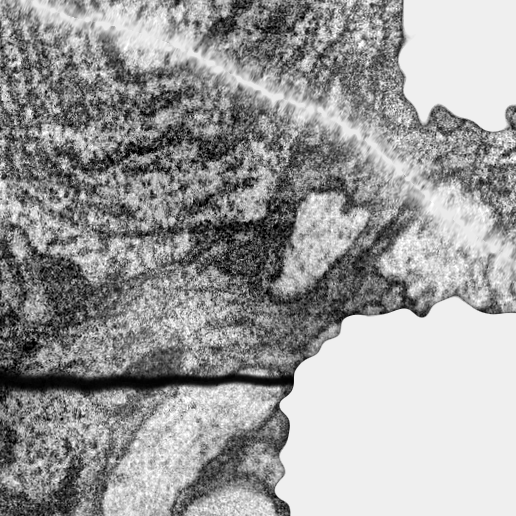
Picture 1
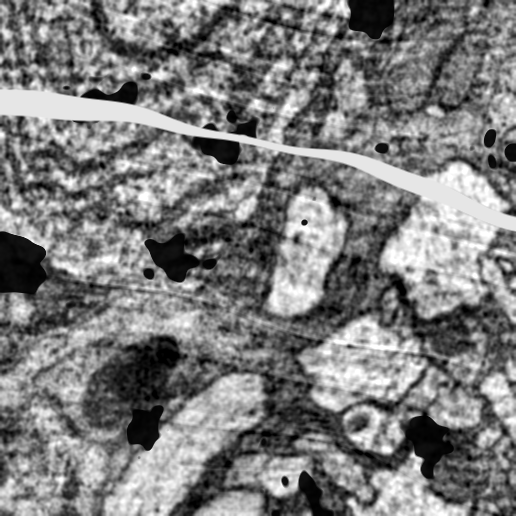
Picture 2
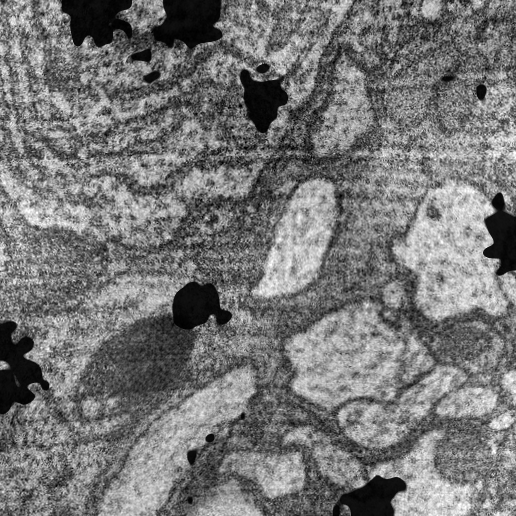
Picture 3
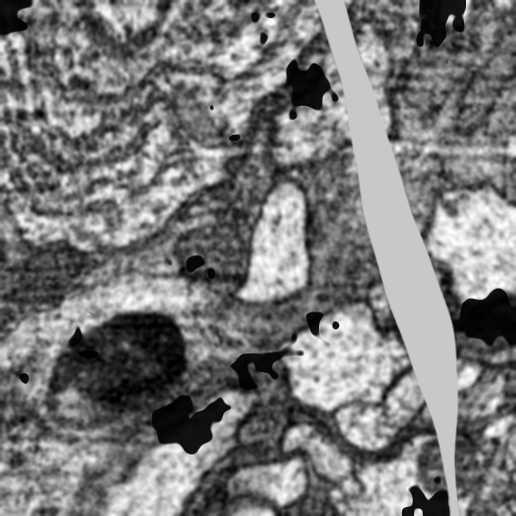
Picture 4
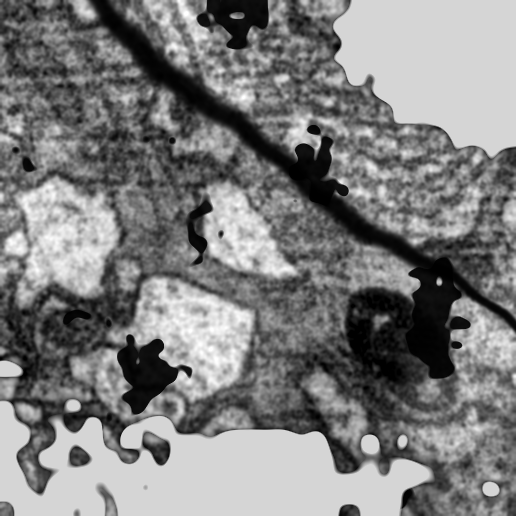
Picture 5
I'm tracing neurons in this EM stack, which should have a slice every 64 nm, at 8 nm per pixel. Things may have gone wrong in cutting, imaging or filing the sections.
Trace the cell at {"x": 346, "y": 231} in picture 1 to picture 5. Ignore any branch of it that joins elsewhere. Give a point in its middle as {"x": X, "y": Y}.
{"x": 237, "y": 236}

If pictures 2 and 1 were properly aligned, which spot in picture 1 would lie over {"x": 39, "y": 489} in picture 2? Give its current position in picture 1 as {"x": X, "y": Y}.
{"x": 42, "y": 468}

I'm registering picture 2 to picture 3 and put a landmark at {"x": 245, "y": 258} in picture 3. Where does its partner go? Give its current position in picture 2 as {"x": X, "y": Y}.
{"x": 245, "y": 275}

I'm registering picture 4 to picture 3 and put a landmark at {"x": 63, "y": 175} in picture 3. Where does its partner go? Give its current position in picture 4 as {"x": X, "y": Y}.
{"x": 63, "y": 197}

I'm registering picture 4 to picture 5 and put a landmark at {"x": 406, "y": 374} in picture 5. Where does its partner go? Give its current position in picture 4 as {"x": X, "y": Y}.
{"x": 108, "y": 395}

